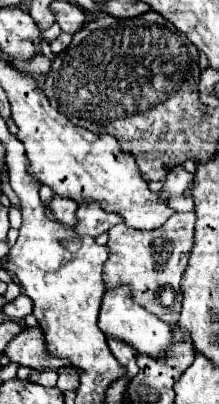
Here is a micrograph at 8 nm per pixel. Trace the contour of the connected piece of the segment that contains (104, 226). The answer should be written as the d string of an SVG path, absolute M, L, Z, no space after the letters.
M93 201L79 205L77 219L79 223L75 231L81 235L89 235L89 237L99 237L101 233L107 233L107 229L123 221L123 217L117 217L117 213L103 211L101 205L93 205Z

